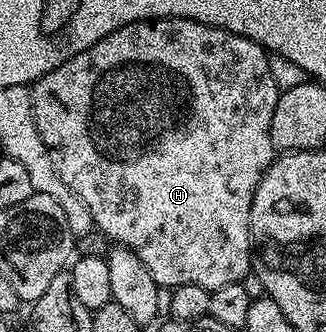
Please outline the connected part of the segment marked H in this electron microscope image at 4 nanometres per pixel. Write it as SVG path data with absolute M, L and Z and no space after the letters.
M157 18L154 20L137 20L134 24L128 24L125 28L119 28L117 32L111 32L109 36L103 36L94 46L90 46L85 52L80 52L72 56L62 66L47 72L41 76L35 84L31 85L32 90L32 117L38 126L38 134L42 134L42 142L46 142L46 150L50 150L50 158L54 162L54 170L62 174L62 182L86 202L86 210L90 210L95 231L101 237L107 238L113 245L128 248L134 254L138 254L138 259L142 261L142 266L150 270L150 278L159 284L161 288L174 289L178 286L202 286L207 292L213 292L218 286L230 286L238 284L243 280L244 275L252 271L252 239L250 238L250 206L254 202L254 190L258 190L258 182L266 174L274 159L274 149L270 138L270 122L274 118L274 106L280 97L281 88L274 82L274 74L270 74L269 53L265 52L264 47L255 44L250 38L239 36L233 32L228 32L225 28L213 28L211 24L199 24L197 20L181 20L179 18Z

